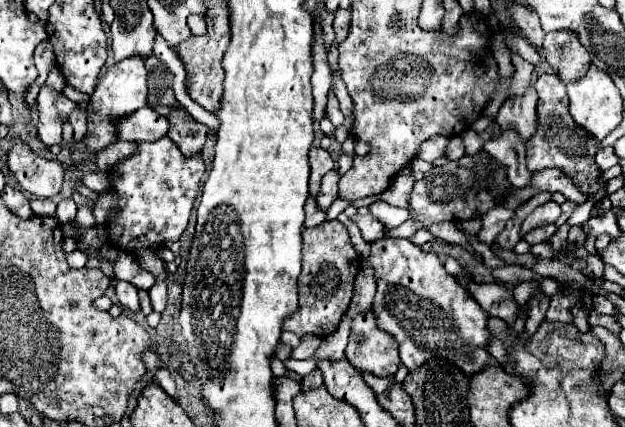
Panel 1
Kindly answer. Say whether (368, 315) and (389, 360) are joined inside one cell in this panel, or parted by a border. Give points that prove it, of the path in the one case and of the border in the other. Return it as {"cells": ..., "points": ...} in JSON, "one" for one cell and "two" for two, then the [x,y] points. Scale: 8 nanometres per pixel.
{"cells":"one","points":[[380,359]]}

